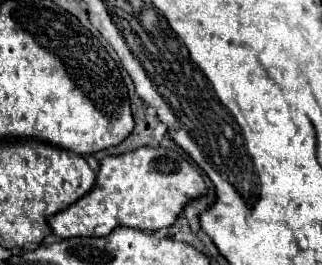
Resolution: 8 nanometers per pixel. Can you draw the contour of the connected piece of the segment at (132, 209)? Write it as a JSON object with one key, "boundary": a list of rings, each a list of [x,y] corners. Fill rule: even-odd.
{"boundary":[[[142,147],[134,153],[104,157],[94,189],[68,209],[52,215],[48,225],[58,237],[106,237],[116,227],[158,231],[172,227],[184,205],[206,193],[204,175],[180,151]]]}

